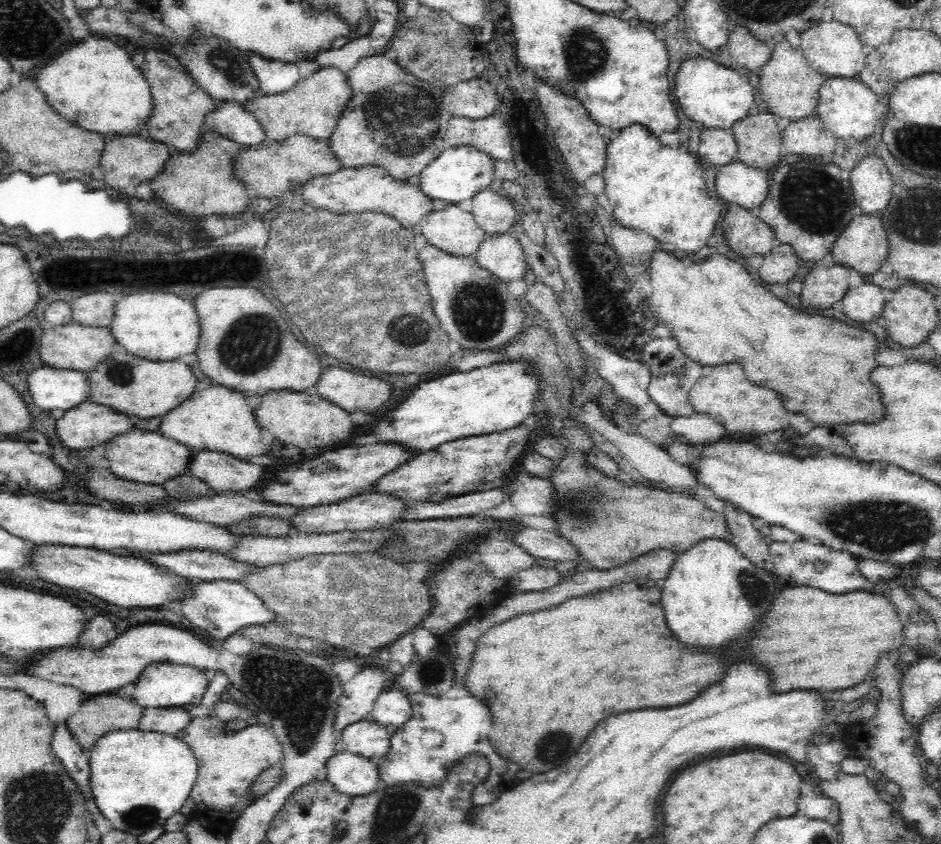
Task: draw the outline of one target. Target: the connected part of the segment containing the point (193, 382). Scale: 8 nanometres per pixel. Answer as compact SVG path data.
M118 348L110 352L101 362L96 364L96 368L85 373L85 378L89 383L89 401L100 404L104 407L112 408L115 412L126 416L136 416L139 419L164 417L182 405L195 391L198 390L198 380L192 373L190 366L186 362L178 360L152 361L131 355L126 350Z

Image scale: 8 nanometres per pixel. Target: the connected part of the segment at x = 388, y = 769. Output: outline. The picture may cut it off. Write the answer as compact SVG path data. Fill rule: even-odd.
M427 693L406 694L412 707L412 716L406 724L400 728L391 730L390 750L386 756L377 759L378 775L385 785L396 786L396 784L424 784L424 788L432 788L432 784L440 784L446 776L450 766L456 764L461 757L469 753L478 752L480 756L486 756L492 764L492 772L488 774L488 780L484 784L475 786L472 794L474 806L492 804L502 792L510 790L516 782L514 776L518 772L518 766L512 762L502 760L490 748L488 744L488 730L492 726L492 716L486 706L482 706L474 696L464 696L449 699L446 696L430 696ZM426 730L438 730L443 734L443 741L437 747L424 747L420 735Z

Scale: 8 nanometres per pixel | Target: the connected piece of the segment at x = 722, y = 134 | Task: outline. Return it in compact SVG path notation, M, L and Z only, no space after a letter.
M704 128L701 131L698 158L707 167L730 164L738 149L731 129Z

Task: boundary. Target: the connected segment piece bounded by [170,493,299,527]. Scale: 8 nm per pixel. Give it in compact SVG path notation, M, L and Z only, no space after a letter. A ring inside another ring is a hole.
M245 493L202 496L196 502L176 502L175 498L170 499L174 499L170 512L188 520L216 524L220 527L228 527L235 524L234 522L258 516L288 519L298 514L299 510L299 507L290 505L254 501Z

